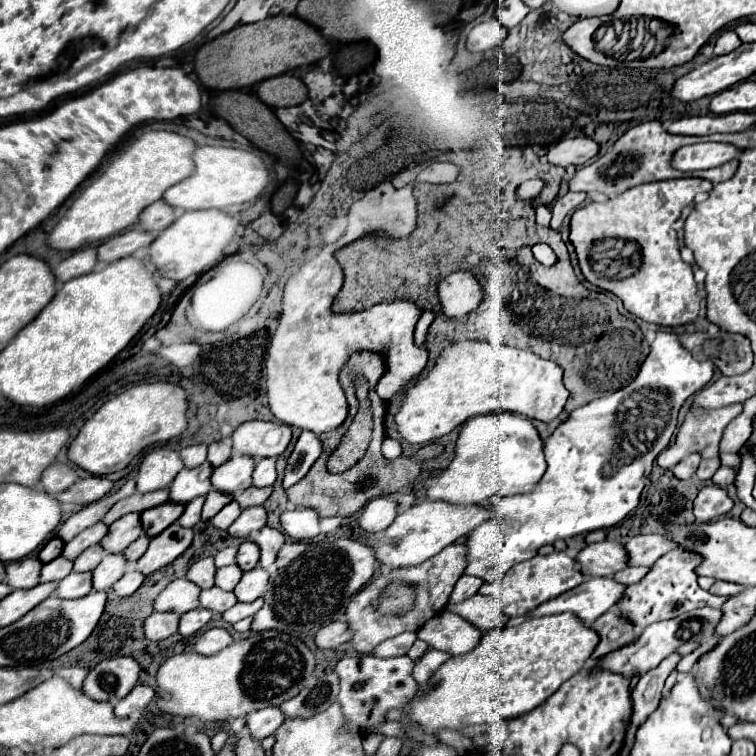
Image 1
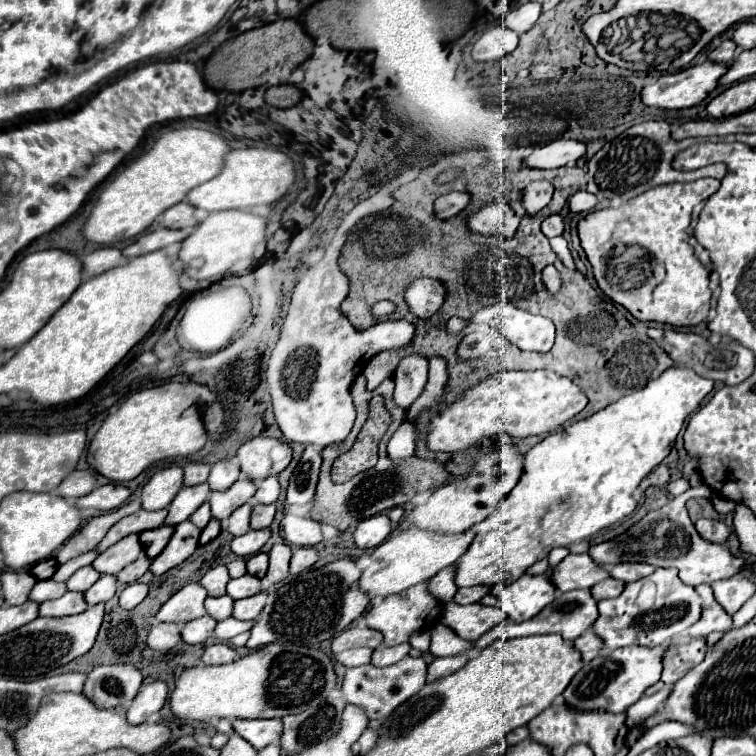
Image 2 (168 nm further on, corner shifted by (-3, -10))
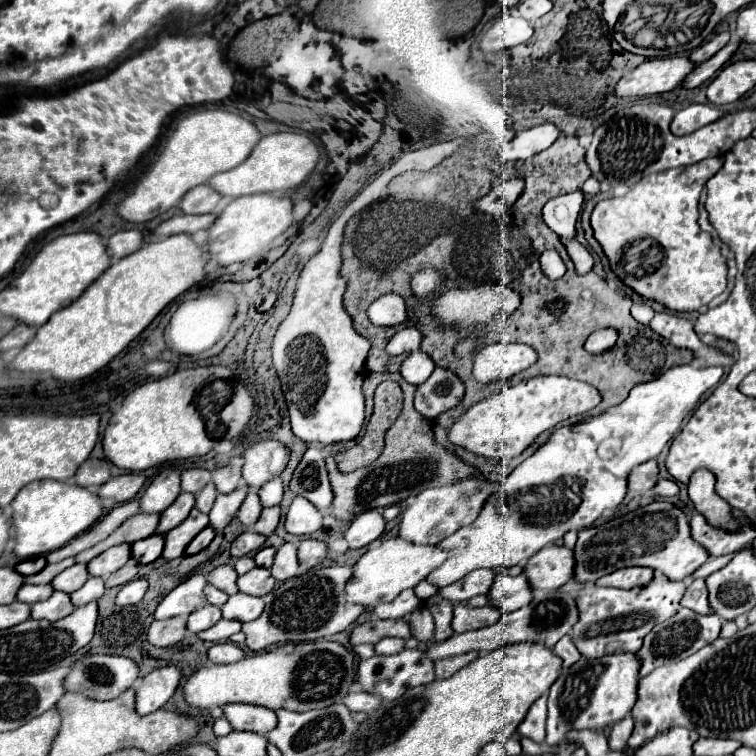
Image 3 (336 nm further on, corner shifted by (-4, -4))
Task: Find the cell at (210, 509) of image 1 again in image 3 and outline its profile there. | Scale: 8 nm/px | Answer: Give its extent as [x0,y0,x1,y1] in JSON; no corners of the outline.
[185,527,215,555]

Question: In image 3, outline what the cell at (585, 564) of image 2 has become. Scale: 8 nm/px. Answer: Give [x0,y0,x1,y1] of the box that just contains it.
[523,545,573,589]

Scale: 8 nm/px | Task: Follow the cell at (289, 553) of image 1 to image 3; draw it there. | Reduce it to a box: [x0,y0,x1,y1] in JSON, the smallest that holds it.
[299,539,327,571]

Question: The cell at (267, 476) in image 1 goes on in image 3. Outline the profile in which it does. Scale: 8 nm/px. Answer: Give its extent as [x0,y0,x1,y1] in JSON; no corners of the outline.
[259,477,283,507]

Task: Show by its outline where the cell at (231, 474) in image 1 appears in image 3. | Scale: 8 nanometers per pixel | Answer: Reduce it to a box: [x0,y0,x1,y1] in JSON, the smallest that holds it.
[209,487,247,531]

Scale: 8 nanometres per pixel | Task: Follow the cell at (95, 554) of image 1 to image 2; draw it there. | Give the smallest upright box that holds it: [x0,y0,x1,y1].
[66,565,100,591]

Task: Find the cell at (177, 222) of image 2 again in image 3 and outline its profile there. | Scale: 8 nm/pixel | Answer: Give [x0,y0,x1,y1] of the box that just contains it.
[181,185,221,215]

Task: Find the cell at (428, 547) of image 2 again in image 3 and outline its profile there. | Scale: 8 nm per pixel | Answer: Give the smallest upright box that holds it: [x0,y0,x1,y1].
[345,537,447,607]

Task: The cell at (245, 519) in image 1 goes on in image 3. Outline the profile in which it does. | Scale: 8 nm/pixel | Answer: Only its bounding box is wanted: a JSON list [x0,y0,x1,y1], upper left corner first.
[231,531,265,559]

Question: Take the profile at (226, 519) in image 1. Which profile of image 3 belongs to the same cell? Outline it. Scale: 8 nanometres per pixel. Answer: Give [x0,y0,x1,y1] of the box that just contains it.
[237,491,263,527]

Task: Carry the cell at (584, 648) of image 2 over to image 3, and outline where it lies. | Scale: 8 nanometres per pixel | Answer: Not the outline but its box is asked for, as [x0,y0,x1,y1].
[553,635,581,667]

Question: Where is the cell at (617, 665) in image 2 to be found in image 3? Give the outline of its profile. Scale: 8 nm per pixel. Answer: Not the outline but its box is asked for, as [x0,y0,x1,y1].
[547,653,641,745]

